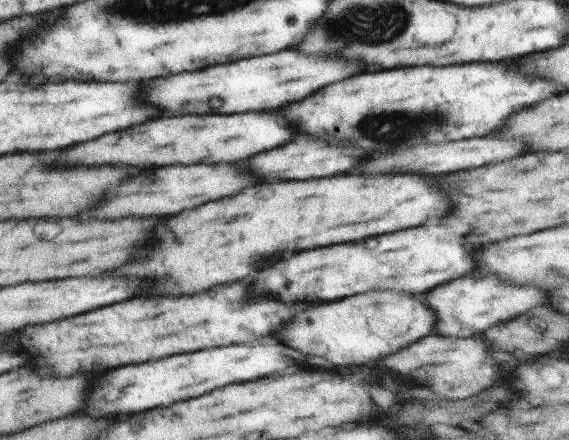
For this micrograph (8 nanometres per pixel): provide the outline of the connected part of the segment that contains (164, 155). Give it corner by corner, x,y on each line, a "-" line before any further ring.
241,113
241,115
203,115
203,117
157,117
135,127
101,135
87,143
61,149
53,155
55,165
115,165
115,167
165,167
165,165
199,165
199,163
235,163
259,151
277,147
293,139
293,131
279,115

